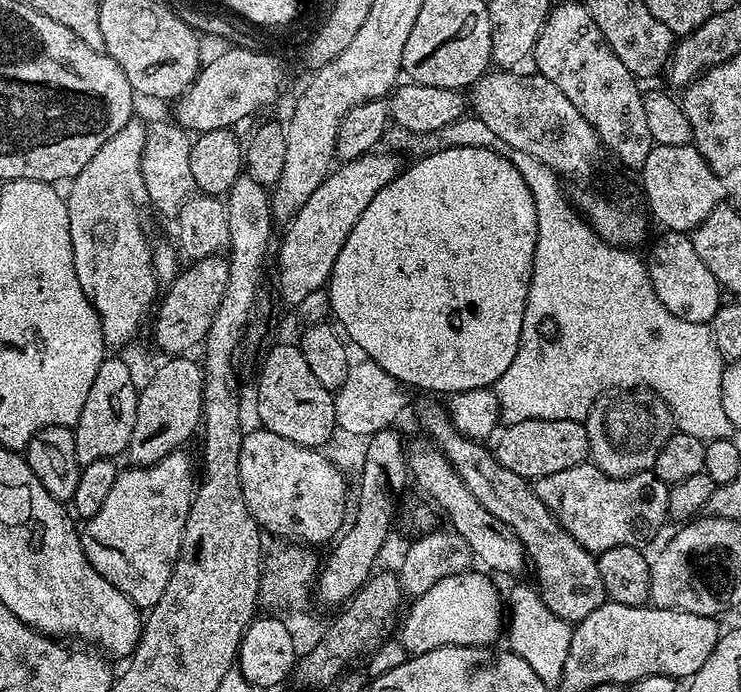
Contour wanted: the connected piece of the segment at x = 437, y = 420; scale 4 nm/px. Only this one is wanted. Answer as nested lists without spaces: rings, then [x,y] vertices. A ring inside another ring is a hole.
[[[443,403],[422,405],[420,424],[428,431],[425,432],[427,439],[431,440],[454,466],[454,470],[462,478],[466,490],[470,490],[470,494],[474,494],[474,498],[478,498],[478,502],[482,502],[482,506],[486,506],[486,510],[490,510],[490,514],[494,514],[494,518],[498,518],[522,542],[527,563],[530,568],[536,571],[534,584],[540,593],[542,602],[546,602],[546,606],[550,606],[550,610],[554,610],[554,614],[558,614],[558,618],[562,618],[575,626],[580,623],[582,618],[586,618],[586,614],[594,614],[594,610],[598,610],[598,606],[605,604],[604,583],[602,582],[602,574],[596,565],[596,556],[586,551],[556,521],[554,513],[545,506],[542,498],[538,498],[535,487],[529,481],[514,474],[514,470],[506,470],[506,466],[502,466],[498,462],[495,451],[487,443],[474,440],[460,433],[455,428],[455,424],[448,414],[448,409]]]

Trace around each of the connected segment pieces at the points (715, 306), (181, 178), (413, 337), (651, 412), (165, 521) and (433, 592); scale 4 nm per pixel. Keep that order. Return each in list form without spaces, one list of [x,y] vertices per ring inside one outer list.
[[[667,230],[661,234],[644,260],[658,300],[676,318],[699,324],[711,323],[722,303],[720,284],[694,249],[691,235]]]
[[[158,120],[147,123],[147,136],[141,172],[145,197],[166,218],[177,219],[181,206],[196,190],[196,183],[190,169],[191,135],[173,121]]]
[[[444,146],[441,149],[441,152],[432,152],[429,156],[422,157],[417,164],[410,165],[408,172],[401,171],[386,186],[382,186],[382,190],[378,190],[374,198],[370,198],[370,206],[362,210],[362,218],[358,218],[358,226],[350,230],[350,238],[346,238],[346,246],[342,246],[342,251],[334,262],[334,270],[328,279],[326,291],[330,298],[331,315],[334,320],[336,316],[335,323],[353,345],[356,343],[364,351],[361,353],[367,359],[382,366],[386,374],[390,374],[409,389],[425,388],[428,392],[451,394],[472,391],[475,388],[491,389],[496,380],[502,378],[506,370],[510,370],[510,362],[514,362],[514,354],[518,354],[528,288],[532,285],[532,263],[536,249],[536,215],[530,186],[522,182],[522,174],[518,174],[518,170],[510,163],[503,151],[474,146],[465,148]]]
[[[627,389],[601,396],[592,404],[584,423],[590,439],[591,461],[606,475],[622,478],[651,471],[675,429],[672,412],[664,400],[648,389]]]
[[[177,450],[153,464],[128,466],[125,472],[123,469],[117,475],[102,510],[98,510],[94,518],[87,520],[80,532],[80,541],[90,566],[94,566],[94,570],[98,570],[98,574],[102,574],[102,578],[106,578],[110,586],[122,590],[122,594],[126,594],[126,598],[133,600],[141,610],[153,608],[158,598],[162,598],[166,582],[170,582],[170,574],[180,553],[186,518],[190,514],[194,495],[192,460],[186,453],[187,451]]]
[[[467,570],[442,578],[430,590],[411,601],[412,609],[403,613],[398,628],[400,644],[405,648],[405,653],[417,656],[448,644],[478,648],[491,645],[499,632],[501,635],[502,621],[506,616],[502,607],[502,592],[492,585],[491,575],[474,571]]]

